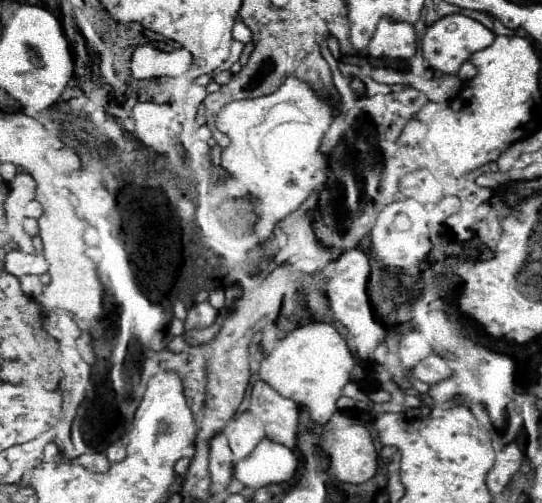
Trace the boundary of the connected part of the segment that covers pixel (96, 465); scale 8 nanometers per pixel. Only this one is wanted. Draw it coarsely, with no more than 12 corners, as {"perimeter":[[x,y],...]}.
{"perimeter":[[101,451],[85,453],[73,461],[91,469],[107,471],[111,459]]}

